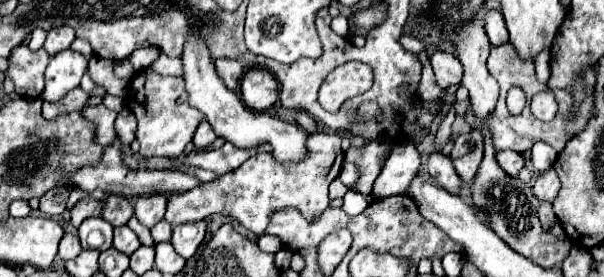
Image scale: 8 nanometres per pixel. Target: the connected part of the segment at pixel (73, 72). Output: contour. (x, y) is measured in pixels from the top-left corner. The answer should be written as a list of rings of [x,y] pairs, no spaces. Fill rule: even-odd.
[[[67,48],[55,54],[45,70],[45,90],[41,94],[47,102],[59,102],[67,92],[79,86],[87,72],[87,60],[83,54]]]

